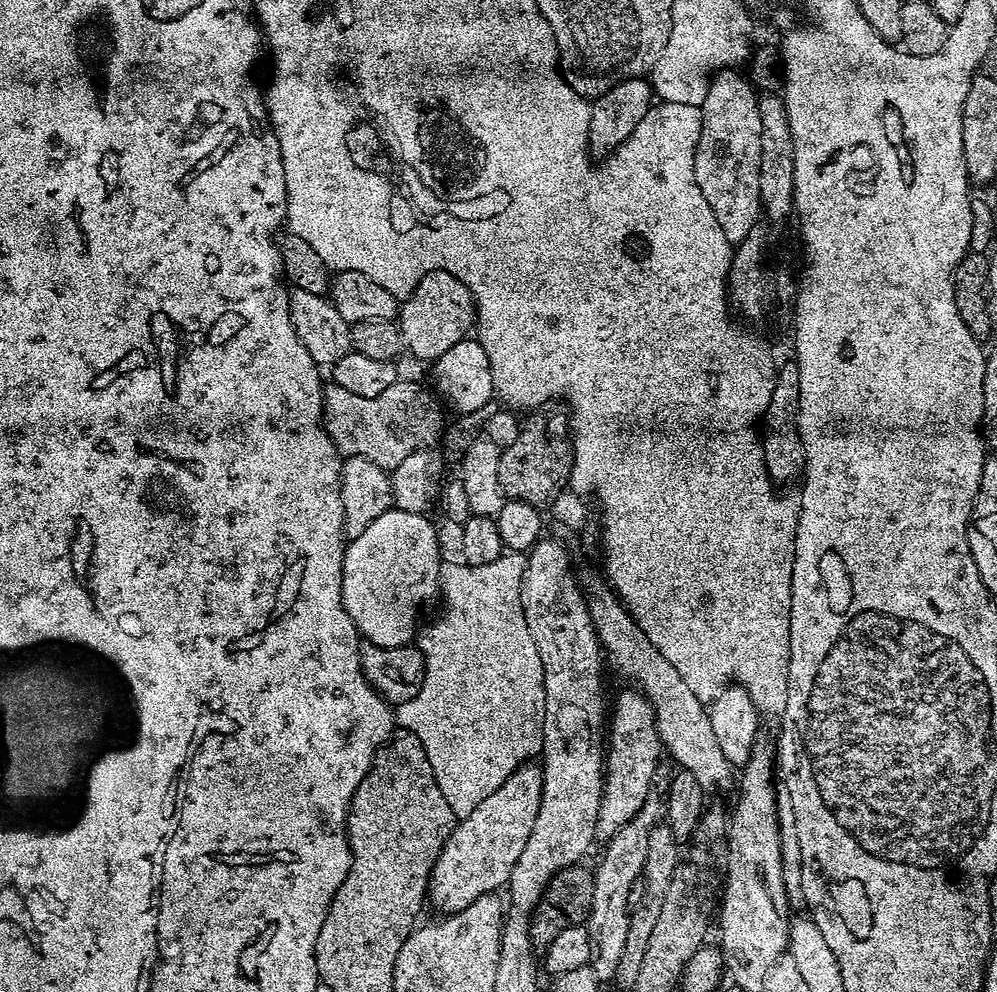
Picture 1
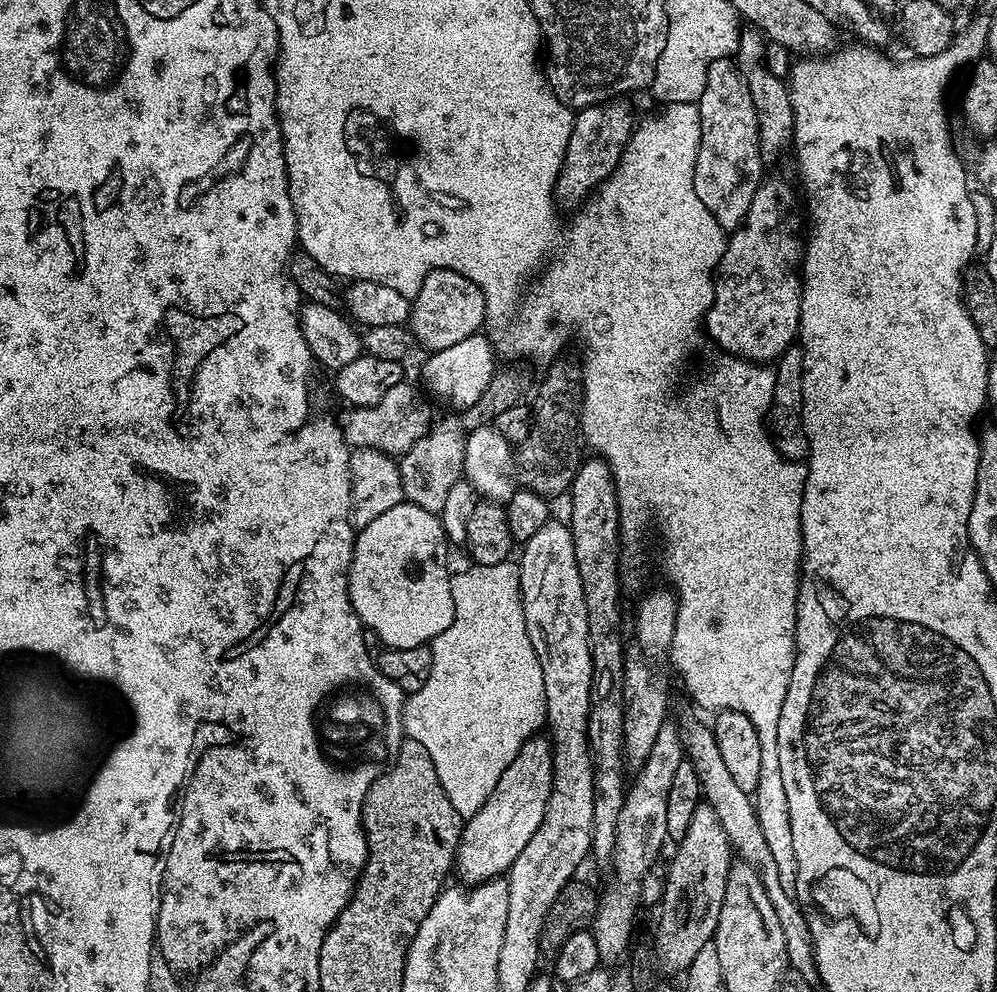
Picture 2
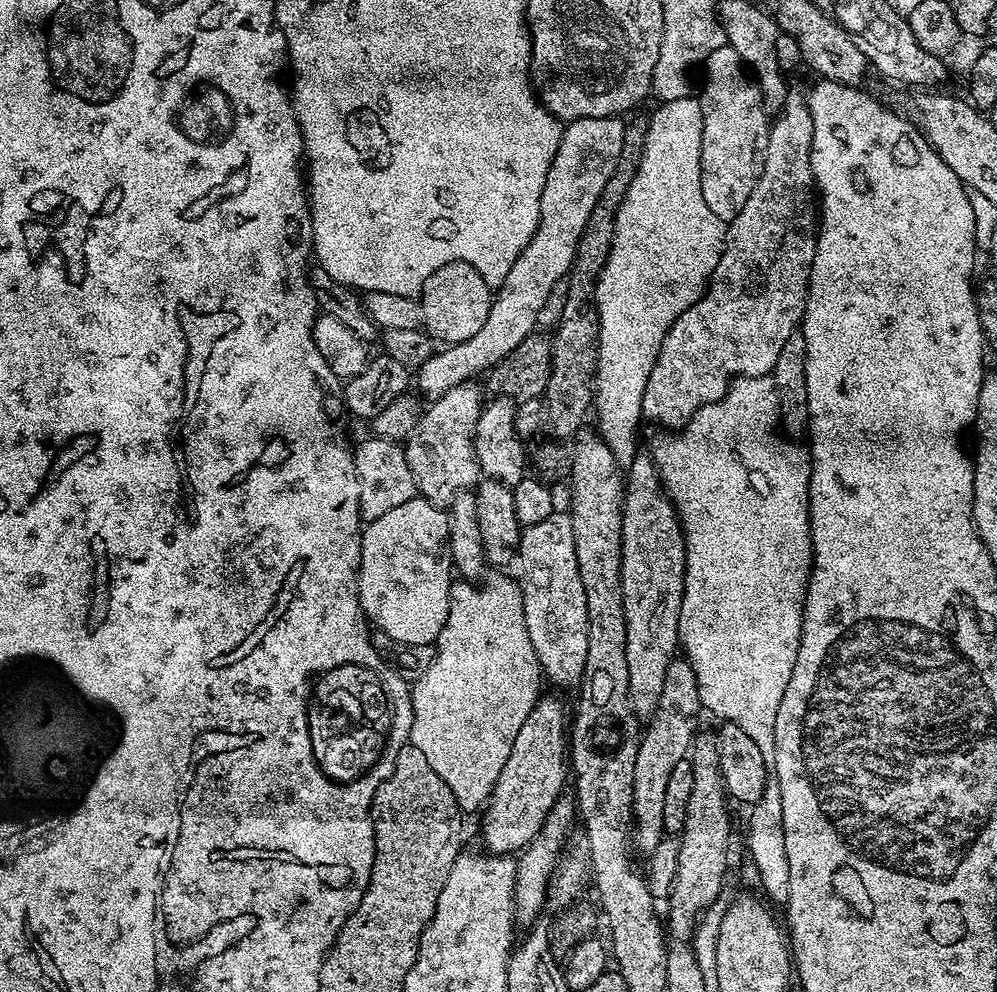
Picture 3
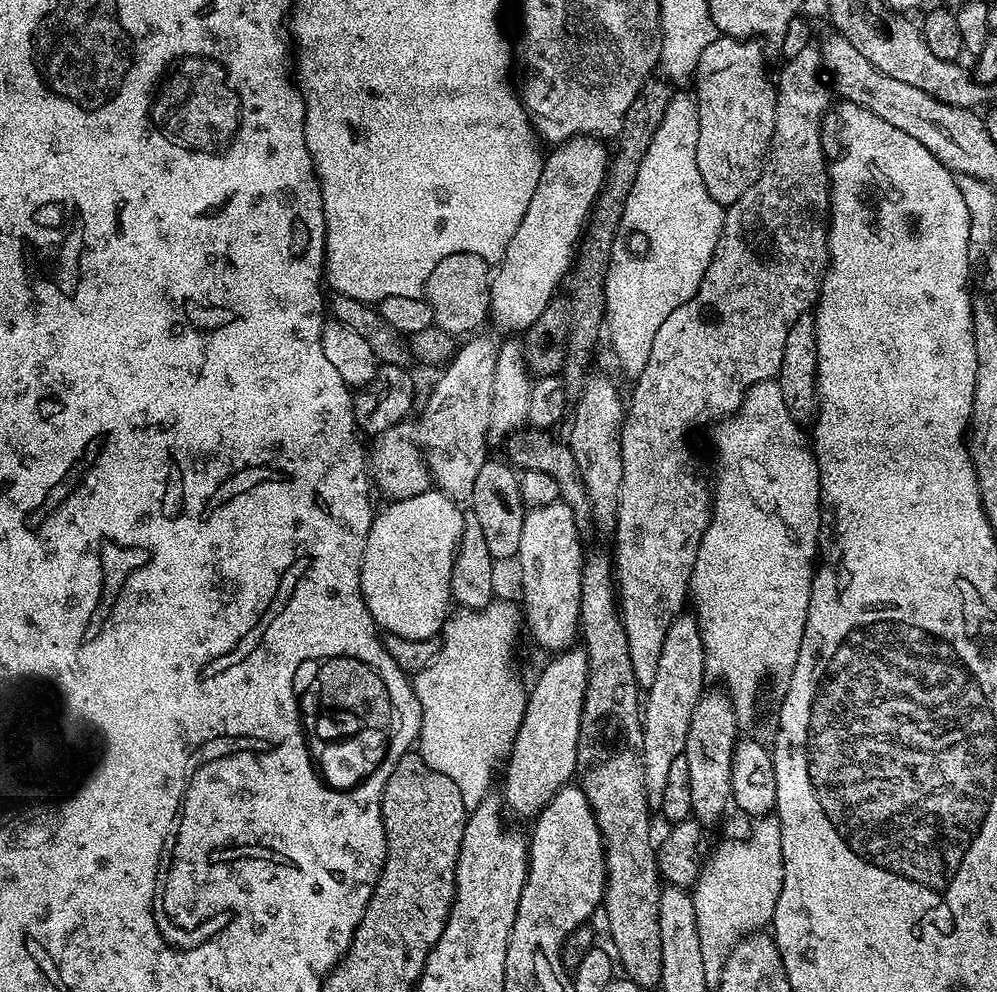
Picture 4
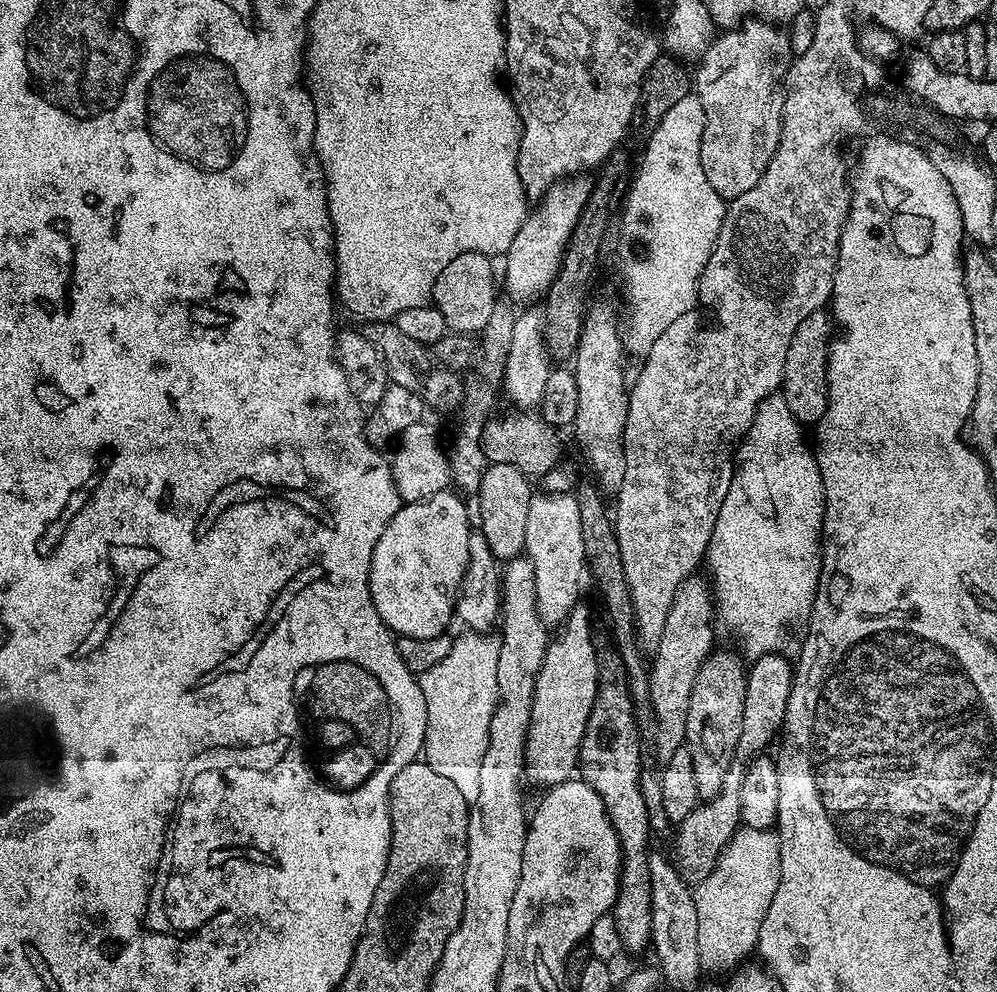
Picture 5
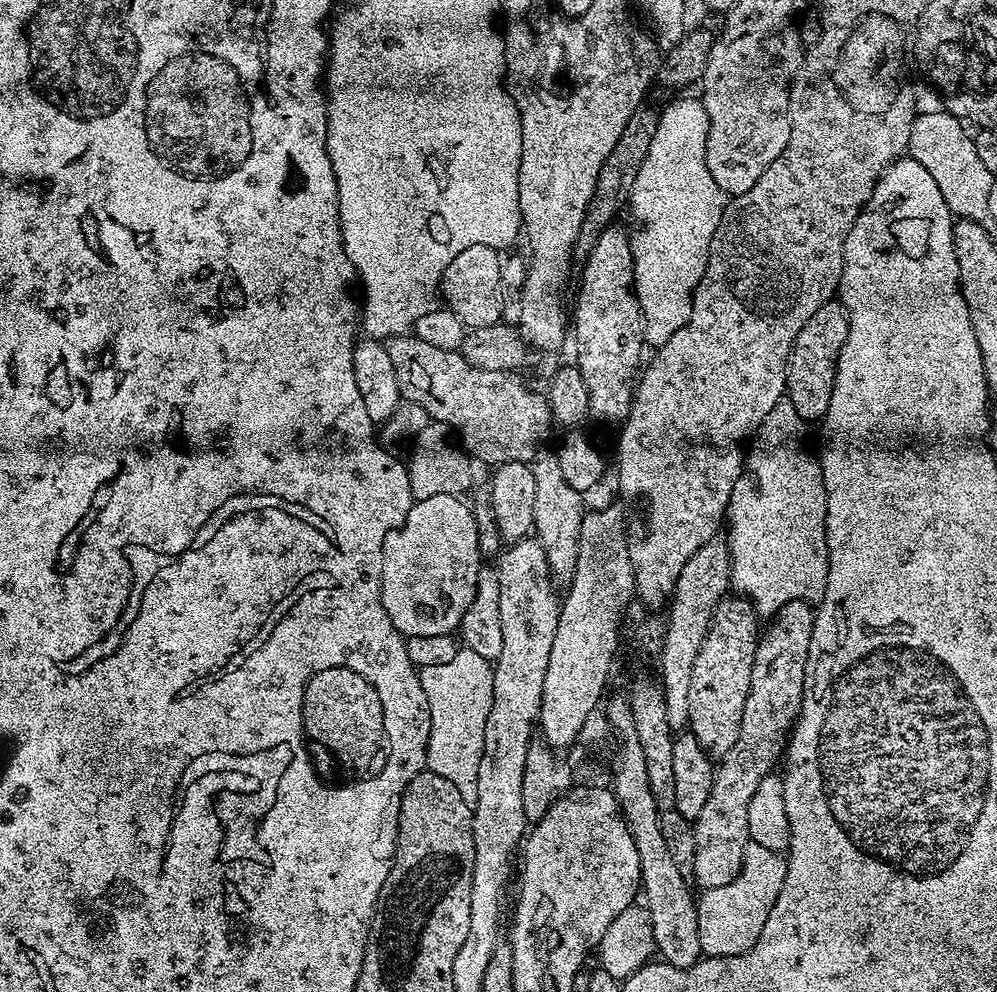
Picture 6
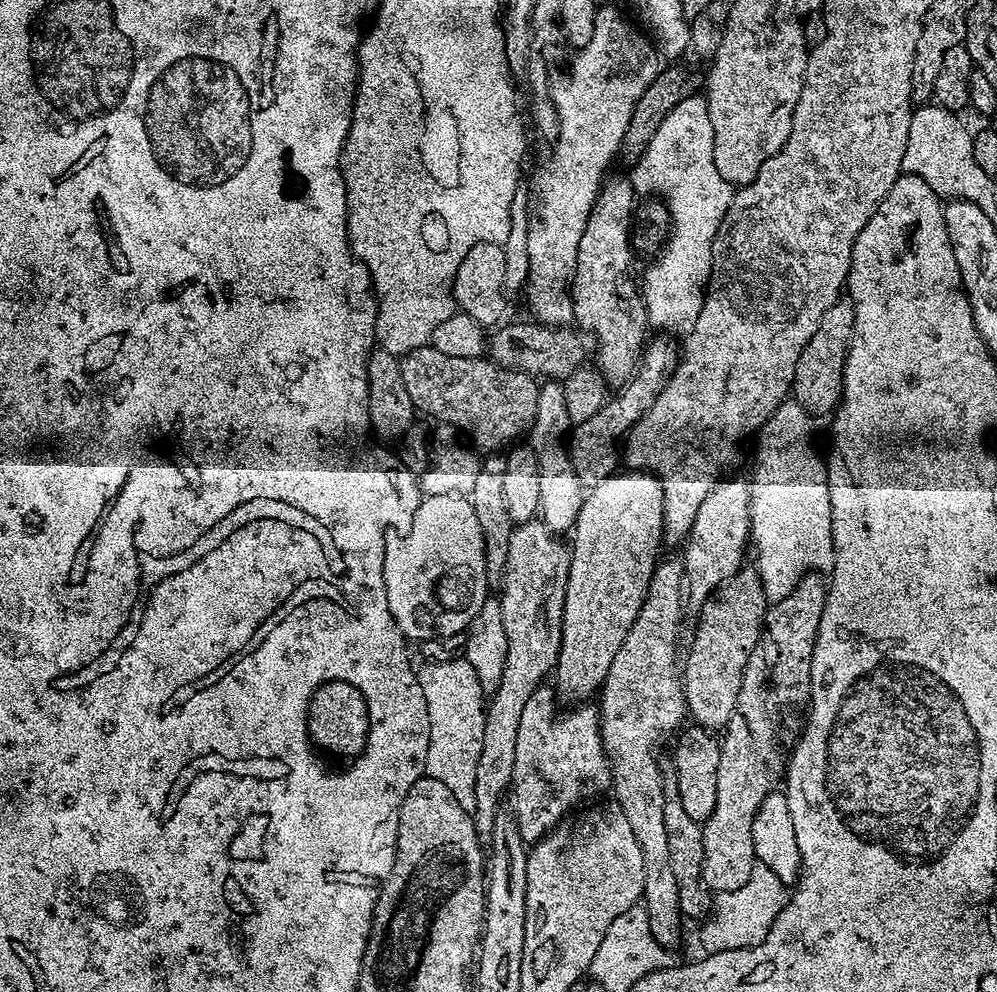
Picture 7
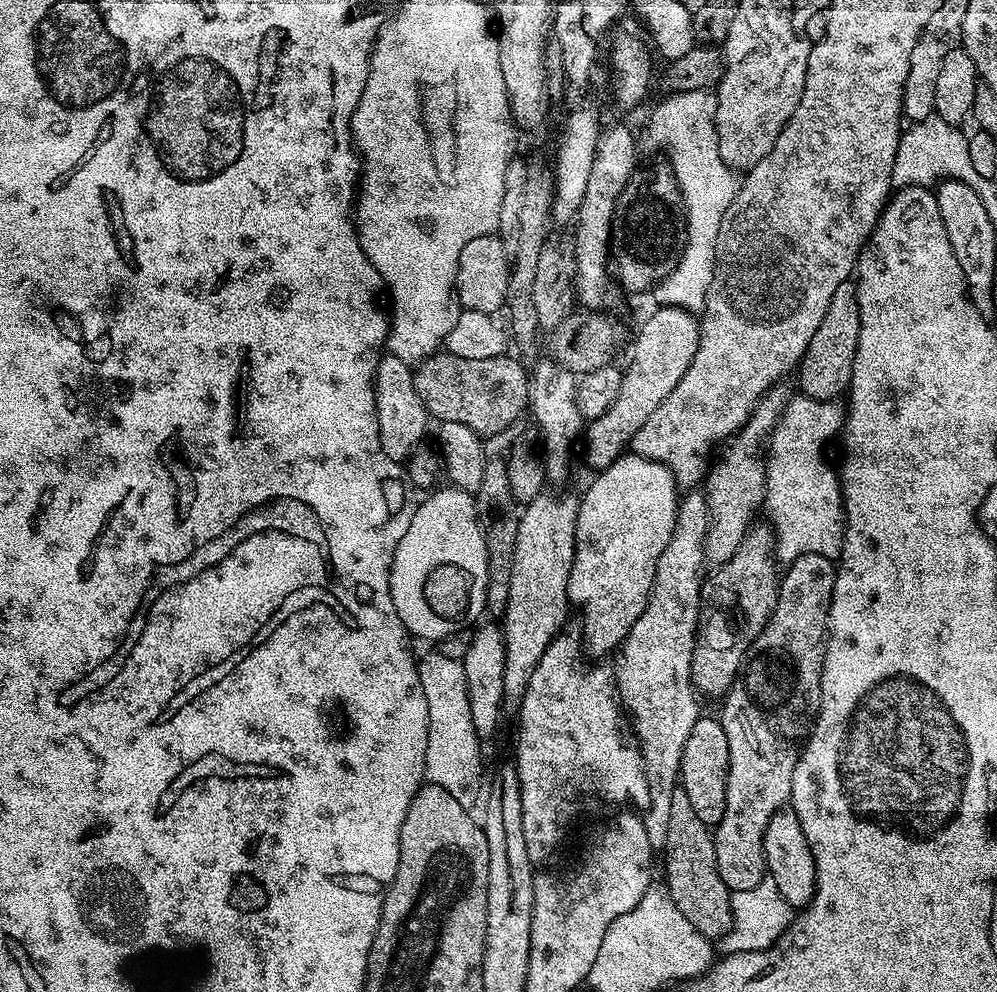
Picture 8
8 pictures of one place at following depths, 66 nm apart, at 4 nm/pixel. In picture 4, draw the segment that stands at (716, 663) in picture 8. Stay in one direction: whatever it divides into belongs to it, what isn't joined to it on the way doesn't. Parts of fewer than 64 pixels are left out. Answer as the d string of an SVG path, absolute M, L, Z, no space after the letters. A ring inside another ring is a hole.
M705 691L694 708L683 754L686 767L690 769L692 816L704 826L714 823L732 804L732 754L738 739L736 724L738 717L728 693Z

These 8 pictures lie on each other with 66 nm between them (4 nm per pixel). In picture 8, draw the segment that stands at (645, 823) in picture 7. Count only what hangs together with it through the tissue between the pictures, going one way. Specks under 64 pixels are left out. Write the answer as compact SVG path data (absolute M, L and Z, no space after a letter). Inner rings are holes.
M700 490L685 491L676 510L674 534L670 542L666 542L662 558L658 558L646 610L642 610L638 622L630 626L630 634L626 634L615 657L616 694L630 721L631 731L632 728L636 731L634 740L640 750L640 759L644 761L649 798L642 819L653 850L663 849L666 842L670 798L680 779L682 750L690 730L694 730L694 722L698 722L702 715L696 701L698 693L692 684L692 655L696 630L700 627L700 590L706 569L704 543L707 529L707 495Z

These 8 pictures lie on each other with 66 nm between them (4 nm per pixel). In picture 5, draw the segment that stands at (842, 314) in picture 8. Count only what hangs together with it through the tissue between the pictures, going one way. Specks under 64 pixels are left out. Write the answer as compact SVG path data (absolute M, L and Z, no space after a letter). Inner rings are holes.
M824 308L814 310L814 314L802 318L798 330L794 330L794 338L790 338L790 350L786 350L782 394L786 398L786 406L790 410L790 414L794 414L797 424L801 426L815 426L826 414L828 349L830 337L833 335L833 333L831 334L832 328L834 332L834 321L831 315Z

